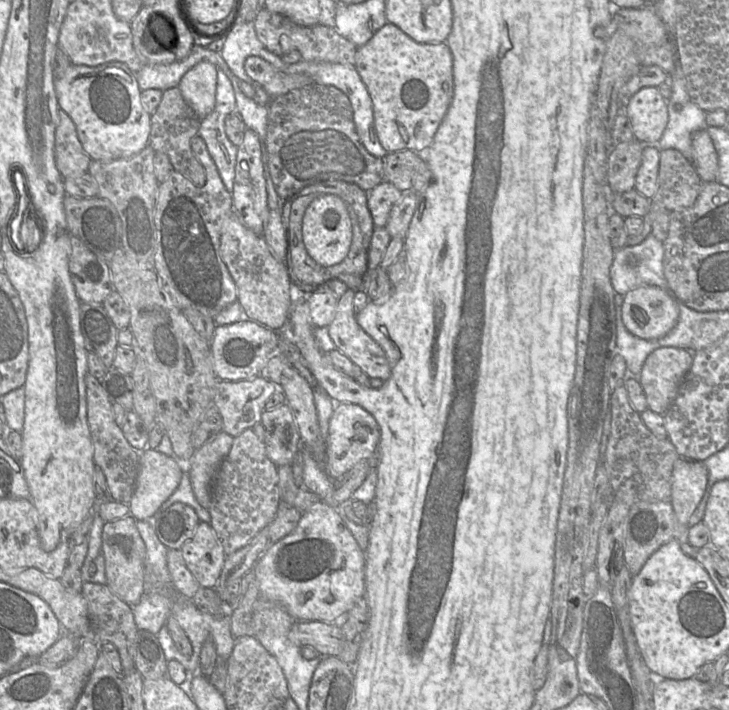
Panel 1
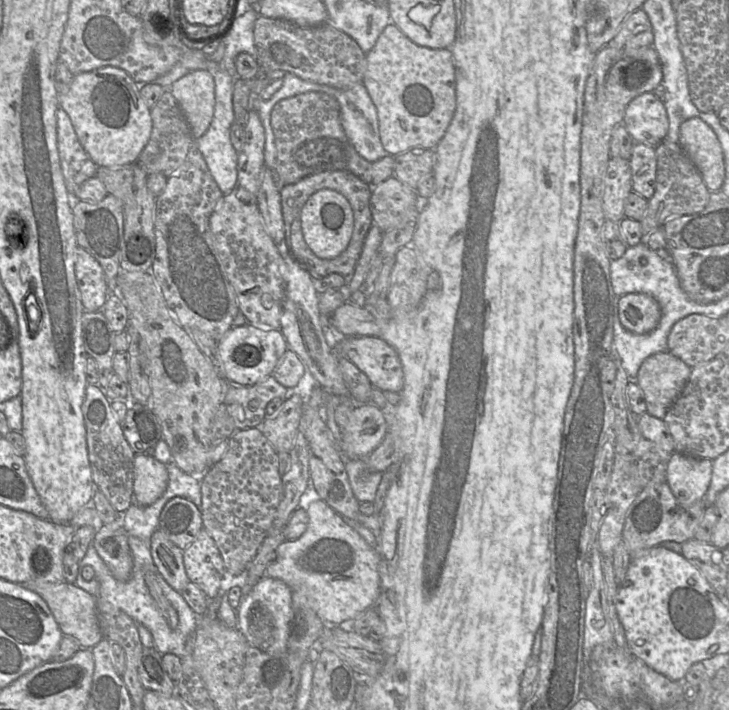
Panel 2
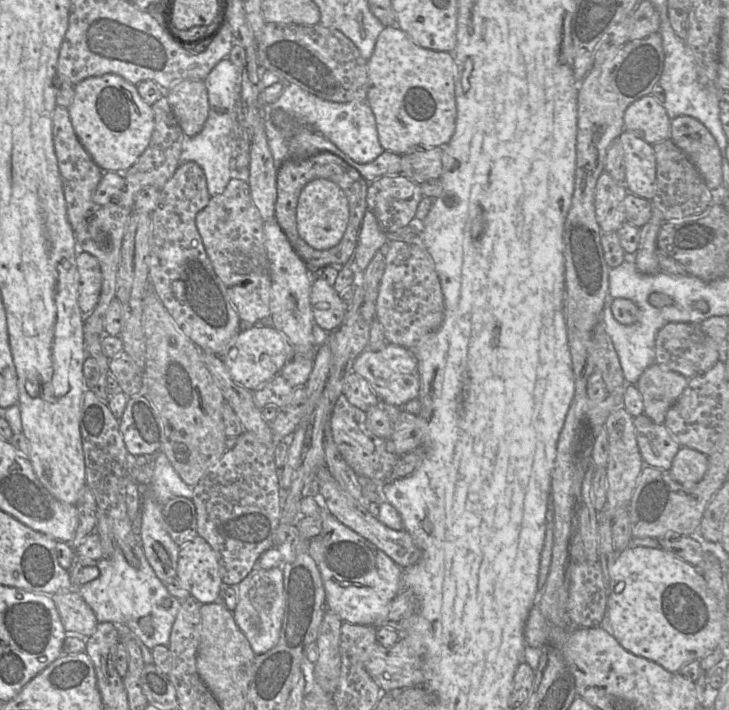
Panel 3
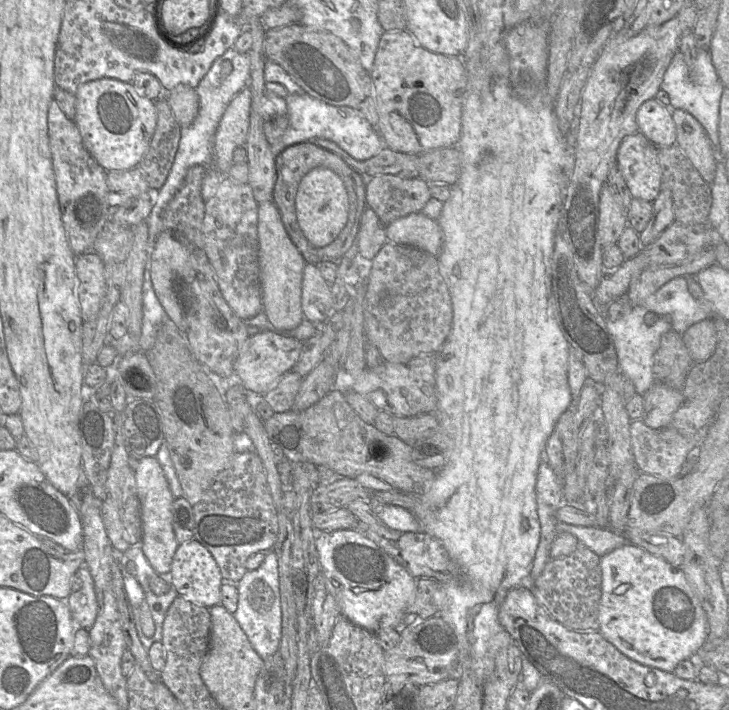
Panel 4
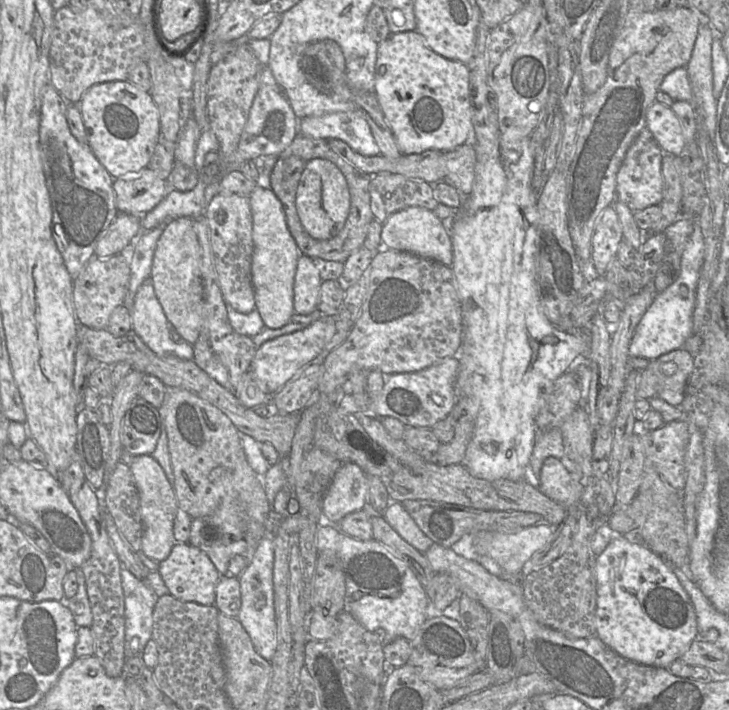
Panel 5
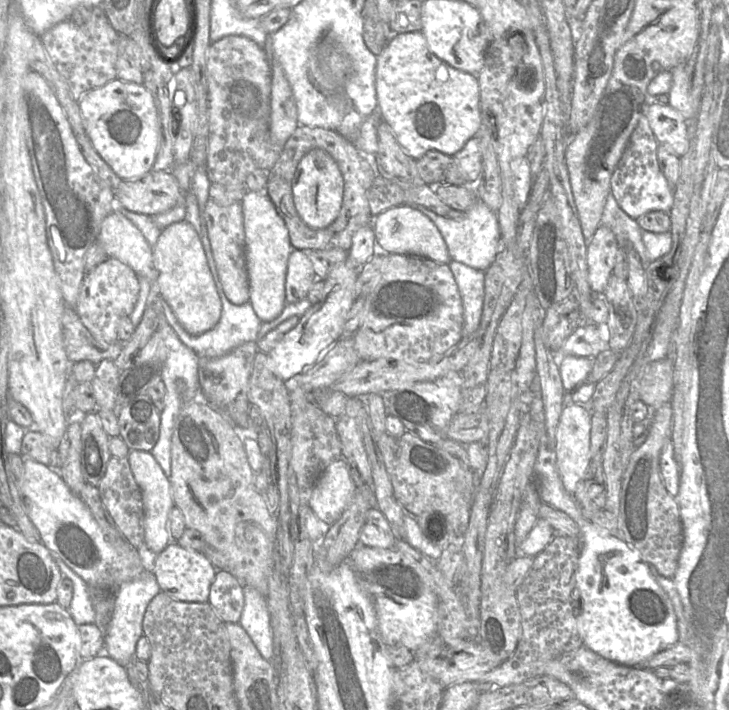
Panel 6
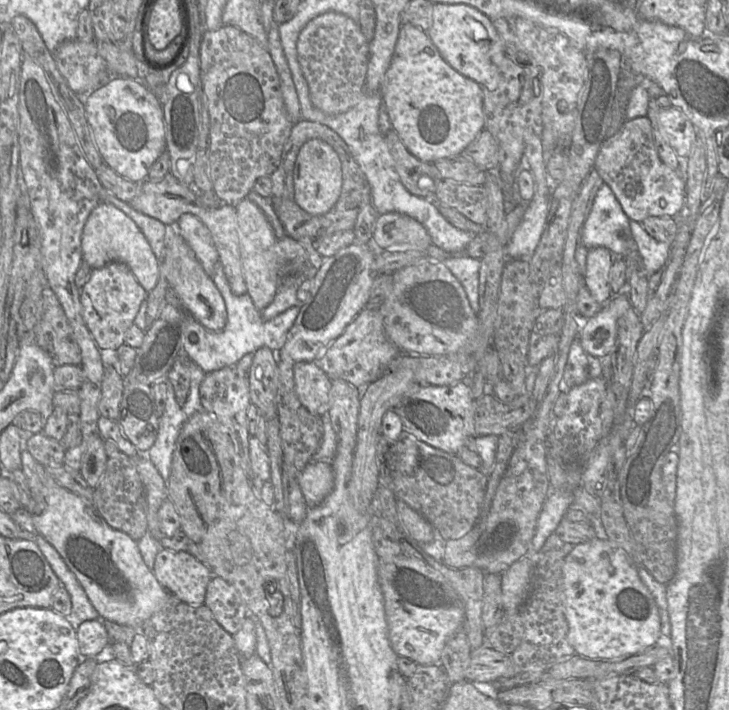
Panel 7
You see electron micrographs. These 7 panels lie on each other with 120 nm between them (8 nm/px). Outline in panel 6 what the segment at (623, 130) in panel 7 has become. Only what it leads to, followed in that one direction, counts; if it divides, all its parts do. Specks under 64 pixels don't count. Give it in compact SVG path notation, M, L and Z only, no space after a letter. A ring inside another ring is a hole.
M643 114L611 177L611 194L619 207L636 221L651 211L668 213L674 203L674 188L668 183L658 164L658 145L648 119Z

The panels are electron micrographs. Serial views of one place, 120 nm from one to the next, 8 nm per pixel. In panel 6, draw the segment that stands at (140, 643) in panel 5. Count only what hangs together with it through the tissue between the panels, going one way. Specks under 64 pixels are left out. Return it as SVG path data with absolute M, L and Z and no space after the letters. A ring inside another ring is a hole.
M145 571L139 577L122 583L112 592L114 609L104 635L104 647L109 657L125 667L135 658L136 644L143 634L143 618L150 601L161 591L153 572Z

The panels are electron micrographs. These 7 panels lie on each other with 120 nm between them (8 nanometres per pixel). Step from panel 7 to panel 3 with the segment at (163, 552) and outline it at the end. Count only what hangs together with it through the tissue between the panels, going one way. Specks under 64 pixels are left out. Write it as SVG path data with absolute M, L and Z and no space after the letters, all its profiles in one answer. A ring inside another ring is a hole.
M196 536L191 541L180 547L176 570L176 579L180 582L181 587L187 590L190 593L190 596L192 596L201 604L219 601L219 597L221 597L221 591L223 590L224 586L229 586L224 585L222 581L221 569L214 550L207 543L207 541L200 536Z

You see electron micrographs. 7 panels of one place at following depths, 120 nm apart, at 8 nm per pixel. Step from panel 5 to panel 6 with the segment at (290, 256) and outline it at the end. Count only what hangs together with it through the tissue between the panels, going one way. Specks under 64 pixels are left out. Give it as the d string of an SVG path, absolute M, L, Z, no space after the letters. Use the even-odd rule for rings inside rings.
M247 191L242 201L245 230L246 267L250 303L261 322L278 317L285 304L285 280L288 258L294 249L288 229L269 196L260 191Z

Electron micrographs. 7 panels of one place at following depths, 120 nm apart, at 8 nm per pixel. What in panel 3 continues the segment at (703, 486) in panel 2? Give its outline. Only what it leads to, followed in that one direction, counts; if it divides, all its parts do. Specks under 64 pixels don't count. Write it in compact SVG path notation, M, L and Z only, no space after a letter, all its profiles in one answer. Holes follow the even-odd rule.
M681 447L673 458L669 474L683 485L695 485L705 475L708 456L691 448Z

